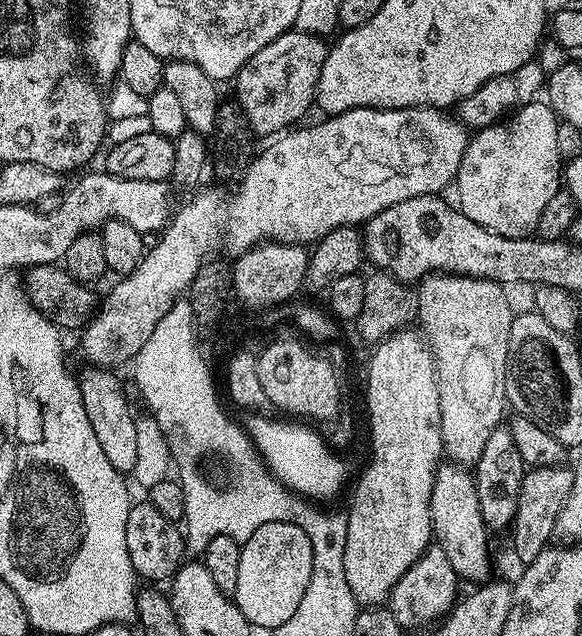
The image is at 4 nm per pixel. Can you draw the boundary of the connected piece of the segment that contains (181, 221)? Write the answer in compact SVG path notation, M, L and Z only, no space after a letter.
M413 106L412 108L400 108L399 110L377 110L376 108L356 108L349 110L343 114L323 117L323 122L318 122L315 126L310 126L307 130L298 130L302 128L294 128L289 132L283 133L281 136L275 137L274 142L262 155L255 157L251 161L244 177L235 185L235 190L225 190L227 188L222 184L214 184L216 186L207 185L205 188L199 189L198 194L191 200L190 204L161 231L159 240L155 246L151 245L146 253L142 255L140 264L136 264L136 272L121 275L117 279L118 282L106 294L106 299L101 299L100 305L94 311L94 317L86 323L81 331L82 350L86 353L86 358L91 367L94 368L118 368L121 362L129 363L140 352L140 348L144 348L144 340L148 340L148 336L152 336L152 328L156 328L156 324L160 324L160 320L164 316L164 312L168 312L168 308L180 296L185 295L187 291L193 287L194 277L198 274L198 269L202 263L211 257L215 252L214 249L219 246L222 250L227 250L227 255L237 256L244 251L249 250L252 246L260 246L264 242L287 242L289 246L302 246L309 244L317 244L321 238L334 233L336 228L341 226L357 227L359 224L365 224L370 221L372 216L376 216L380 212L384 212L384 208L392 208L392 204L400 204L409 198L416 196L424 196L425 194L441 195L442 189L446 185L453 183L458 177L458 169L460 168L460 160L466 151L468 141L467 127L458 121L457 117L448 115L441 109L432 106Z

